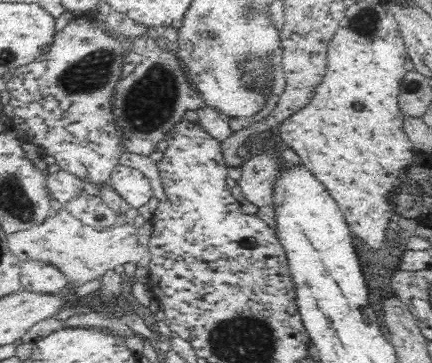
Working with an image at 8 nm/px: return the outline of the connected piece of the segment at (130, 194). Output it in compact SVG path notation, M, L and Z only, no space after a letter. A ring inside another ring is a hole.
M117 164L108 181L111 187L131 206L140 208L153 197L150 181L141 171Z

